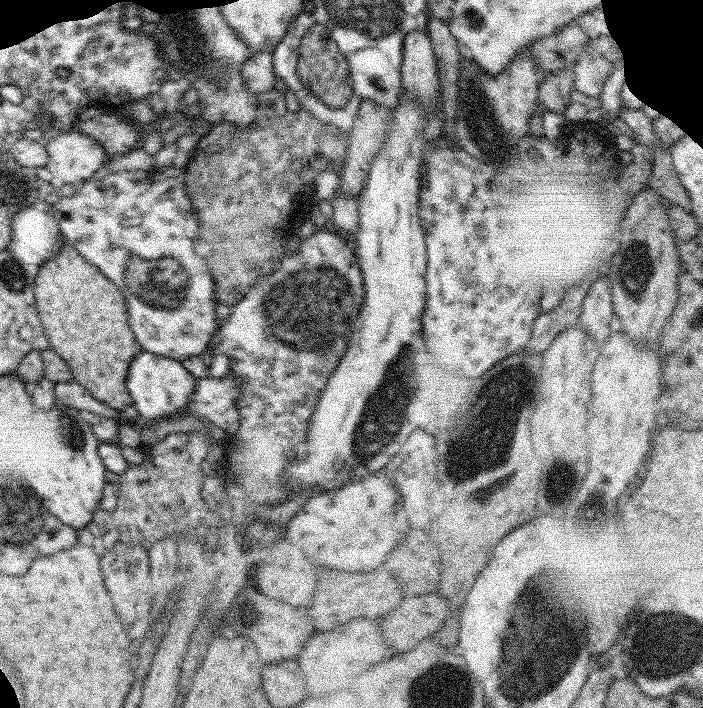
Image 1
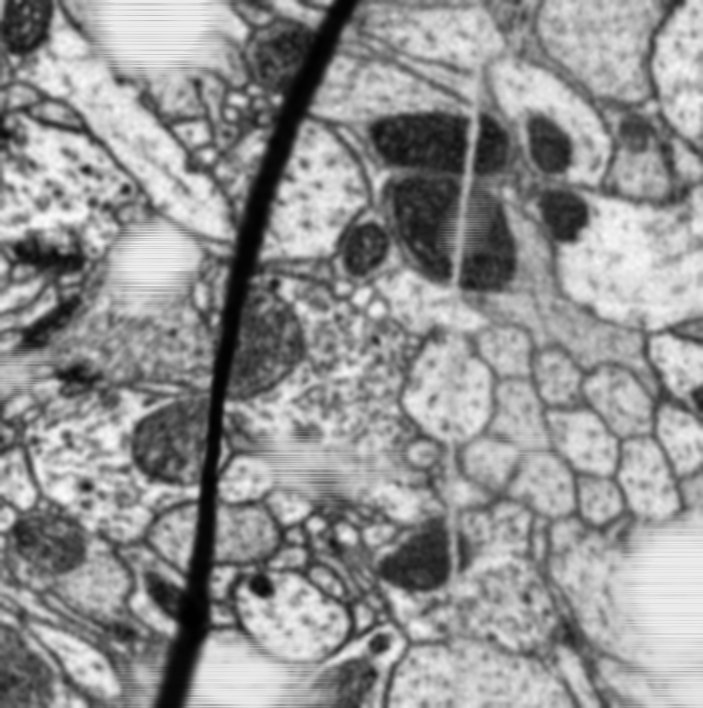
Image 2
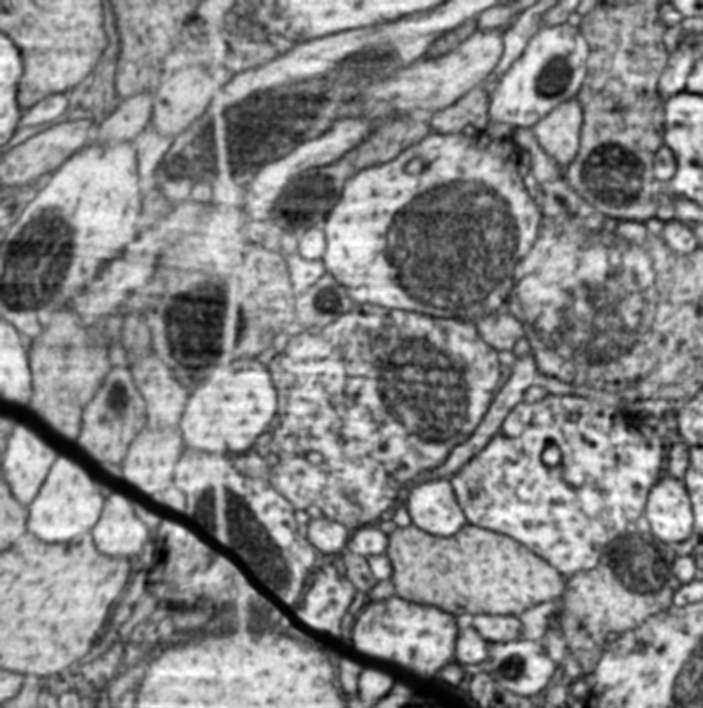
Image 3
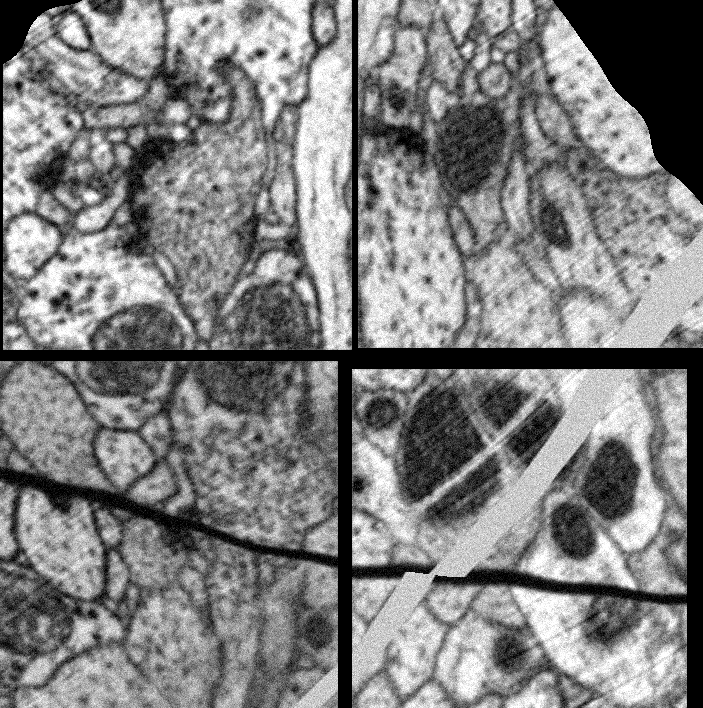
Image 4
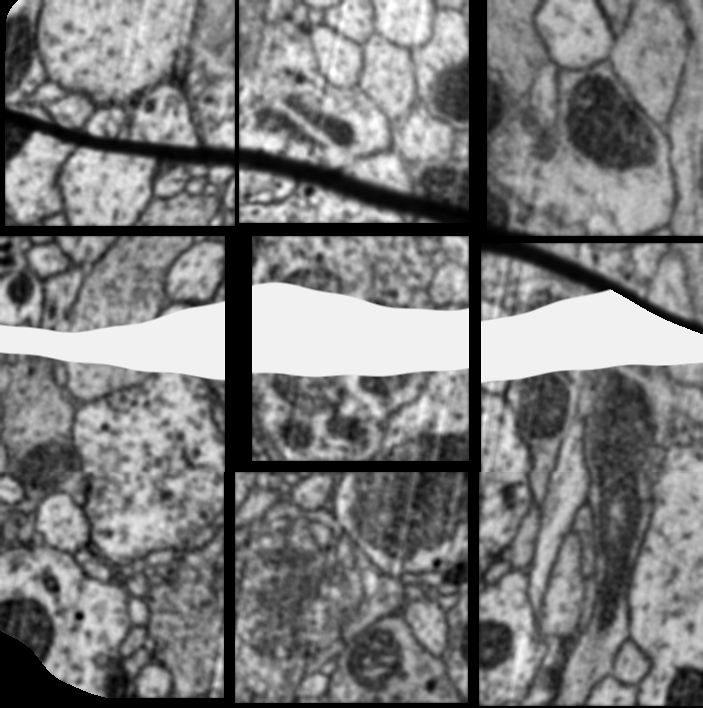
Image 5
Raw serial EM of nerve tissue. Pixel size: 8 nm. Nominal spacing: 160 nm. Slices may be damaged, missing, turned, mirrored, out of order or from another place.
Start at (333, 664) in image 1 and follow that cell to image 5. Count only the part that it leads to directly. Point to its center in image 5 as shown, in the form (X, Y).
(405, 11)

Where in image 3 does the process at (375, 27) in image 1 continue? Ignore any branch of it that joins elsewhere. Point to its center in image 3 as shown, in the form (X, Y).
(700, 131)

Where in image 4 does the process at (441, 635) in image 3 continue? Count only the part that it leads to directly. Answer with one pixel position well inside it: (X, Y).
(56, 537)

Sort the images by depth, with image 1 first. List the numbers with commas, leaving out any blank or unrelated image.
1, 4, 2, 3, 5

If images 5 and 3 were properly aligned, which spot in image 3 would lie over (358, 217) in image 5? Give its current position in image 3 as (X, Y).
(322, 398)

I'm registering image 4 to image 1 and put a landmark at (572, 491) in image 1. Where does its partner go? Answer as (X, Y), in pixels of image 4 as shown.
(583, 460)

